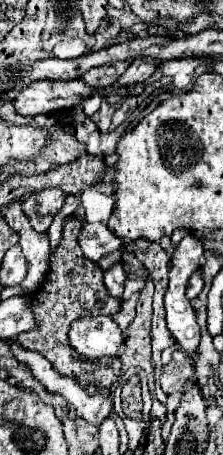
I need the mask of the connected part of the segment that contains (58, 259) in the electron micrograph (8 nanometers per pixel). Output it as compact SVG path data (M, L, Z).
M66 216L64 220L64 230L62 230L62 238L56 250L52 250L50 254L50 270L46 274L46 280L42 282L42 286L30 296L32 300L32 312L36 318L36 328L32 328L30 332L22 332L16 340L26 348L26 350L36 350L42 356L46 356L50 360L50 364L54 366L54 370L64 376L64 378L72 378L74 382L78 382L84 390L88 386L94 388L110 388L114 382L118 382L120 378L120 358L100 358L100 360L86 360L82 356L78 356L74 352L74 348L70 348L68 342L68 332L70 332L70 324L78 318L90 318L90 316L114 316L120 300L118 298L110 298L104 284L102 284L102 268L88 260L78 244L78 234L84 226L84 220L78 216Z

